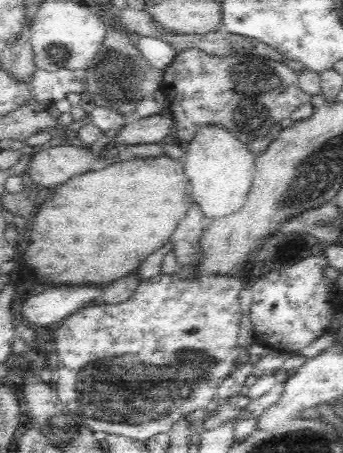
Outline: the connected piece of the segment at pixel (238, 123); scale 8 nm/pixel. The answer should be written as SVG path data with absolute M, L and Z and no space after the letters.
M189 49L179 53L167 68L159 90L174 113L175 135L183 146L191 143L205 125L218 125L244 143L254 158L261 157L281 135L281 123L312 99L301 89L295 71L258 54L221 57Z

